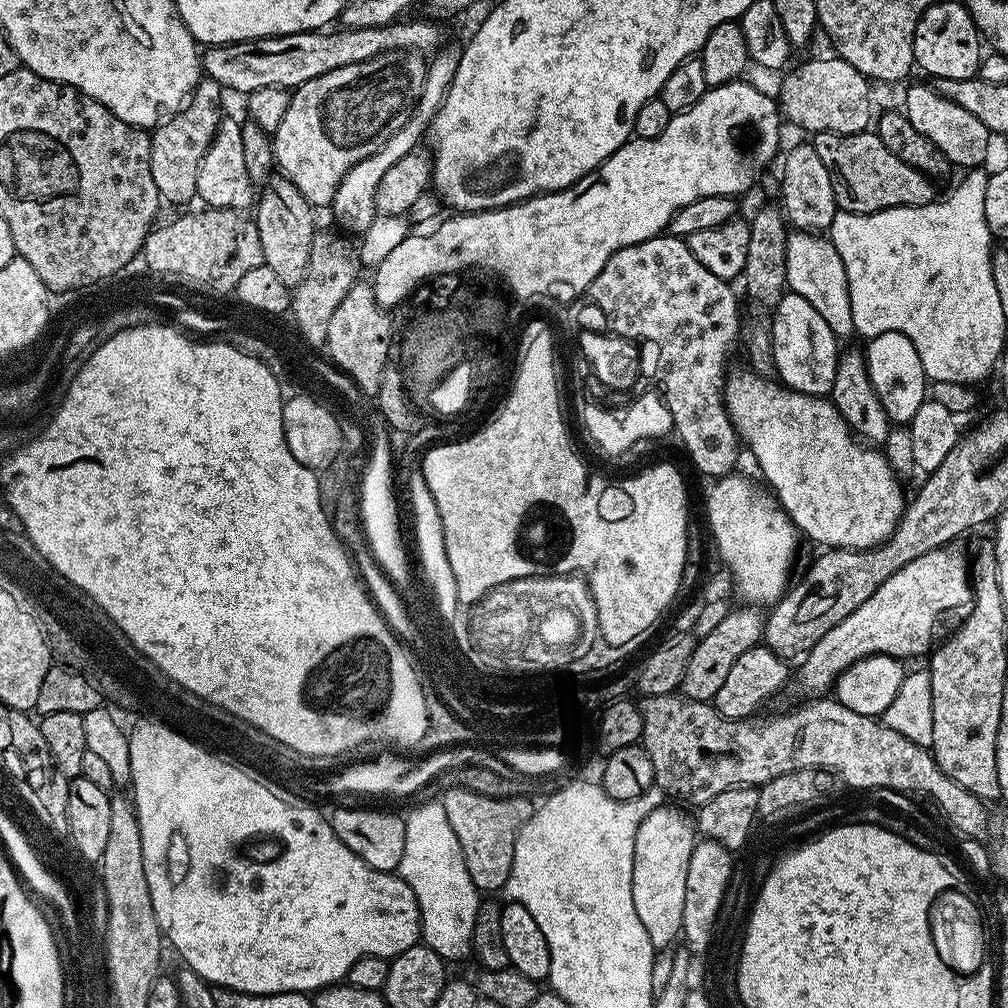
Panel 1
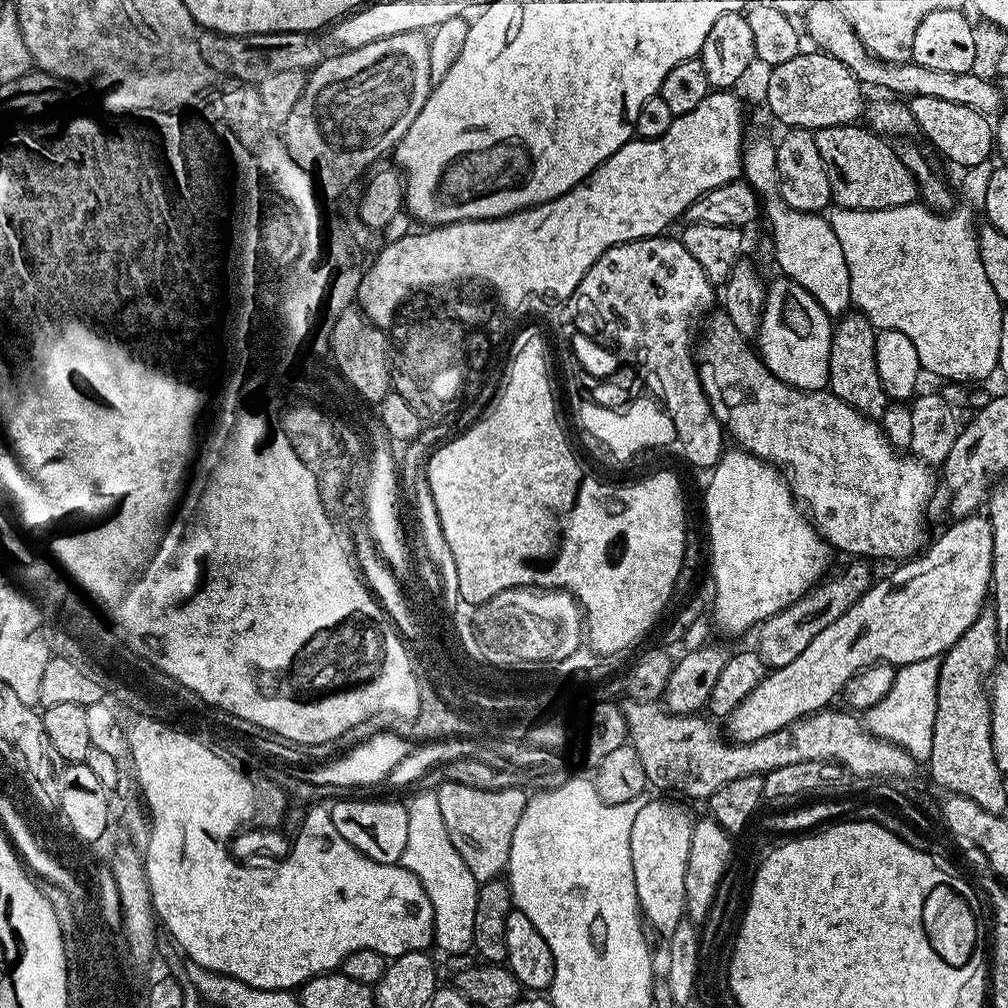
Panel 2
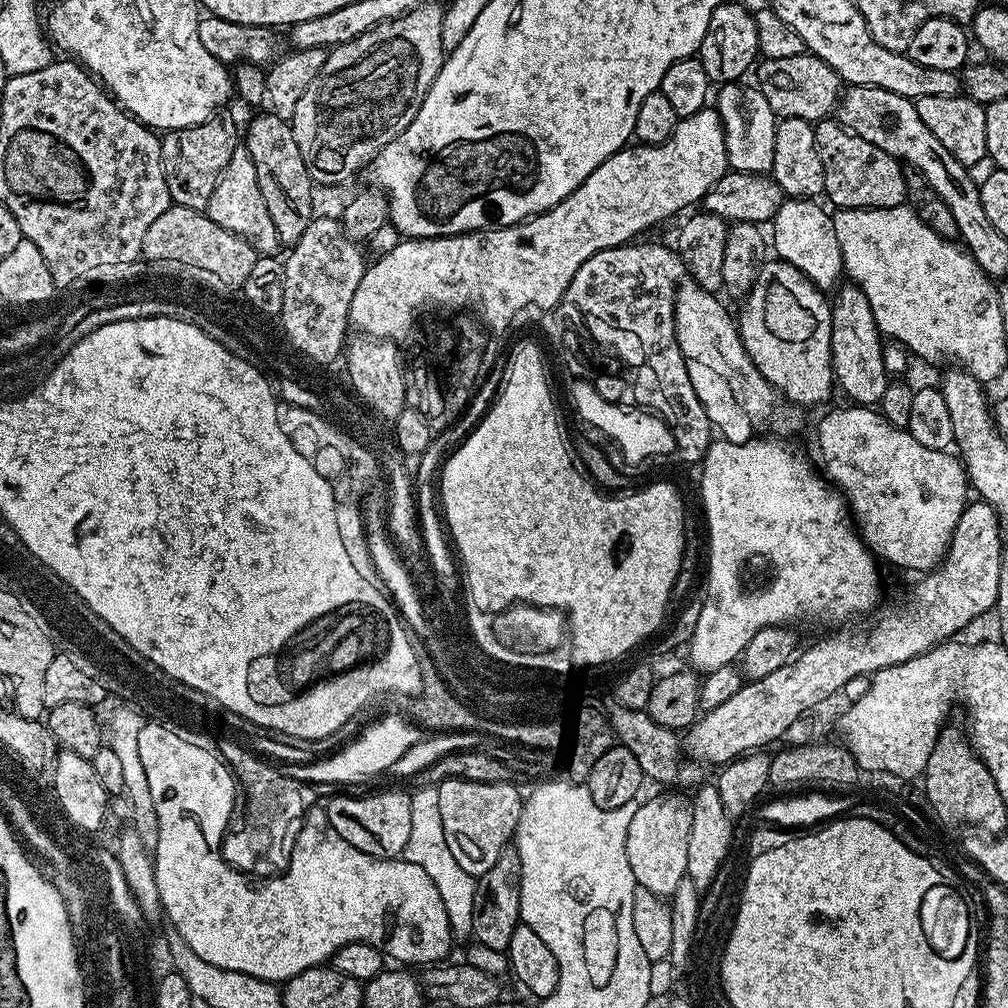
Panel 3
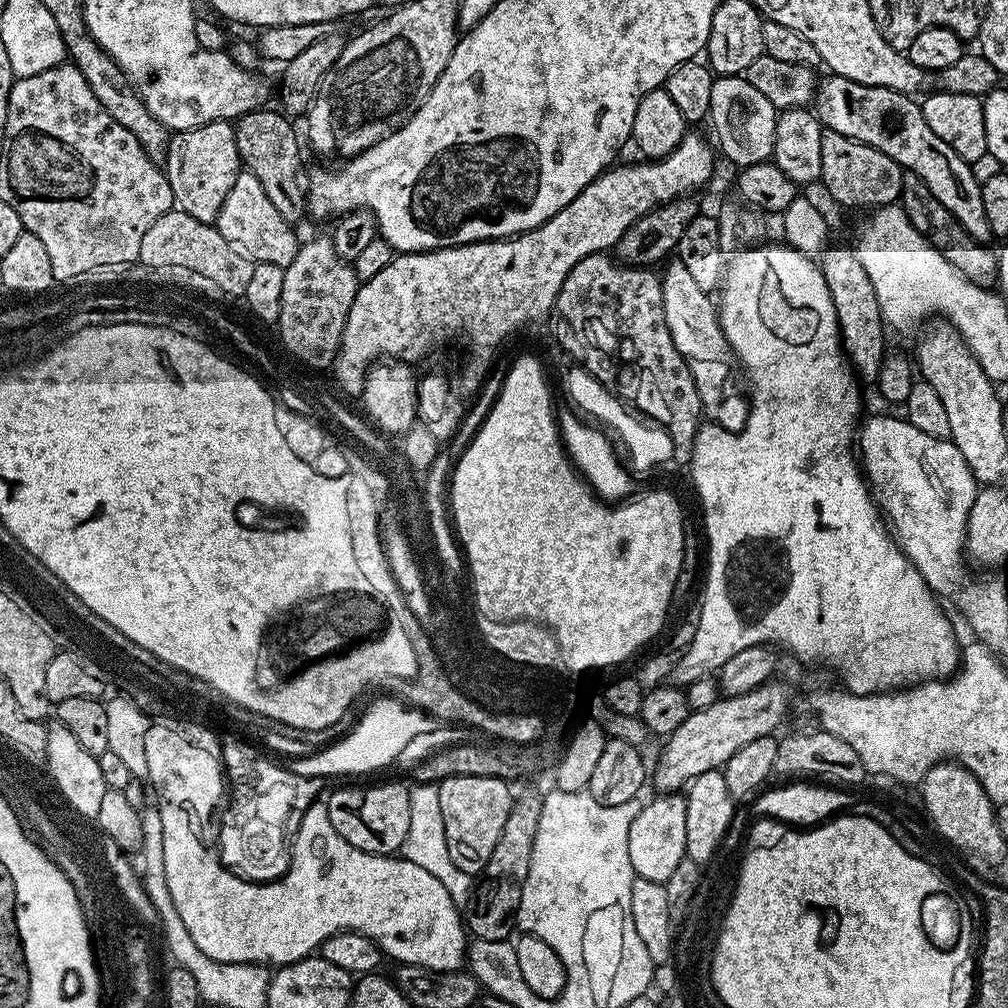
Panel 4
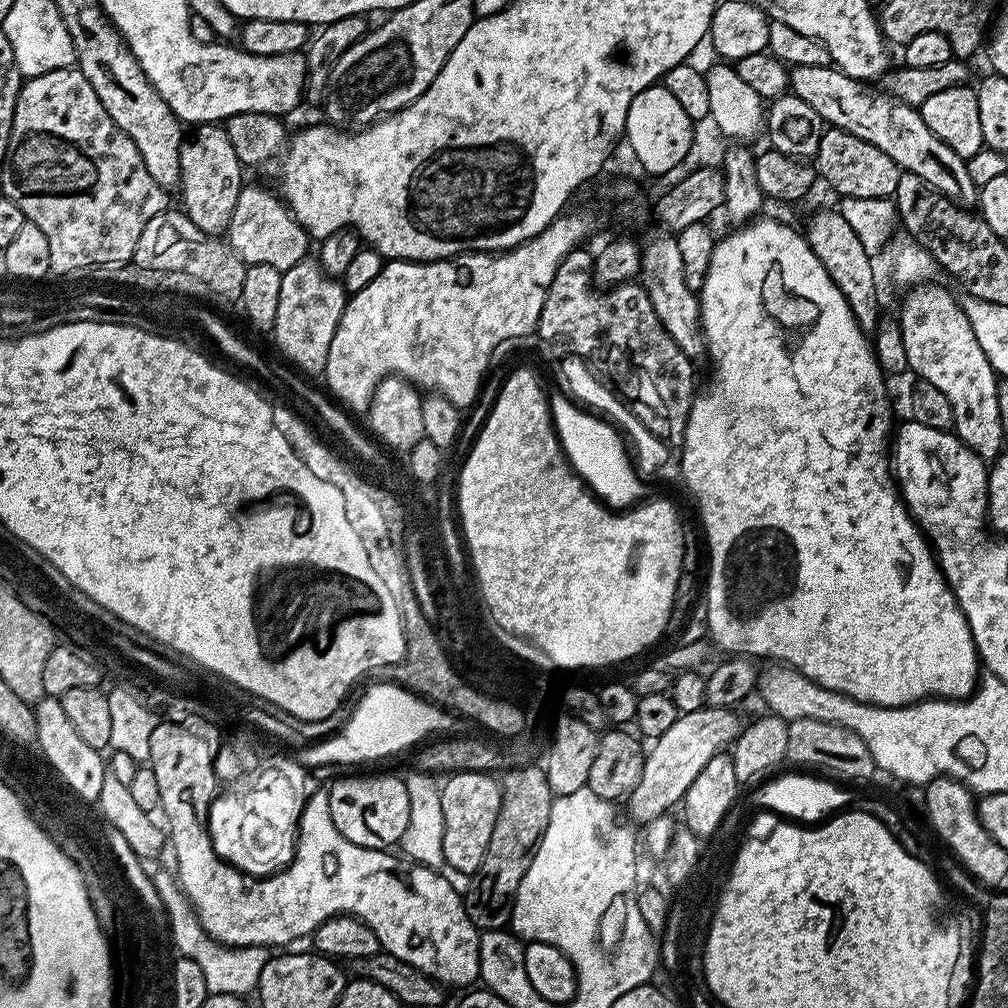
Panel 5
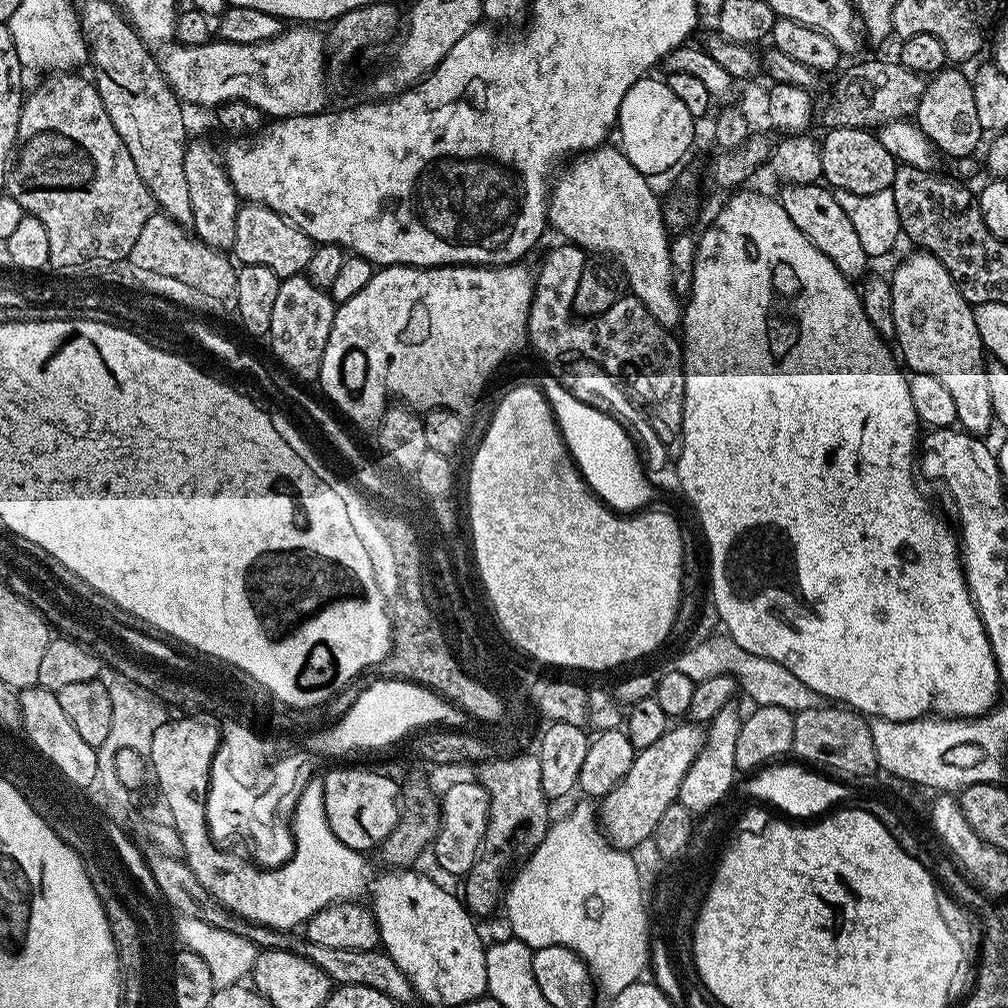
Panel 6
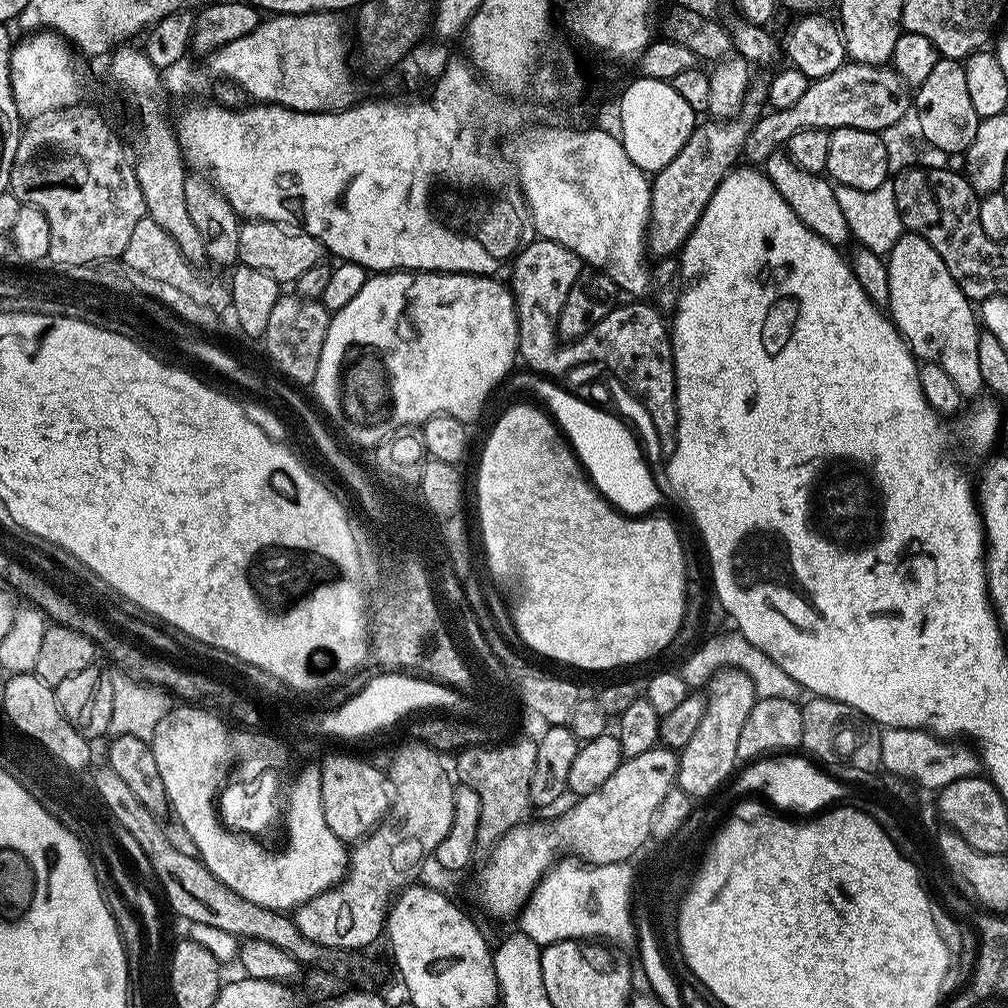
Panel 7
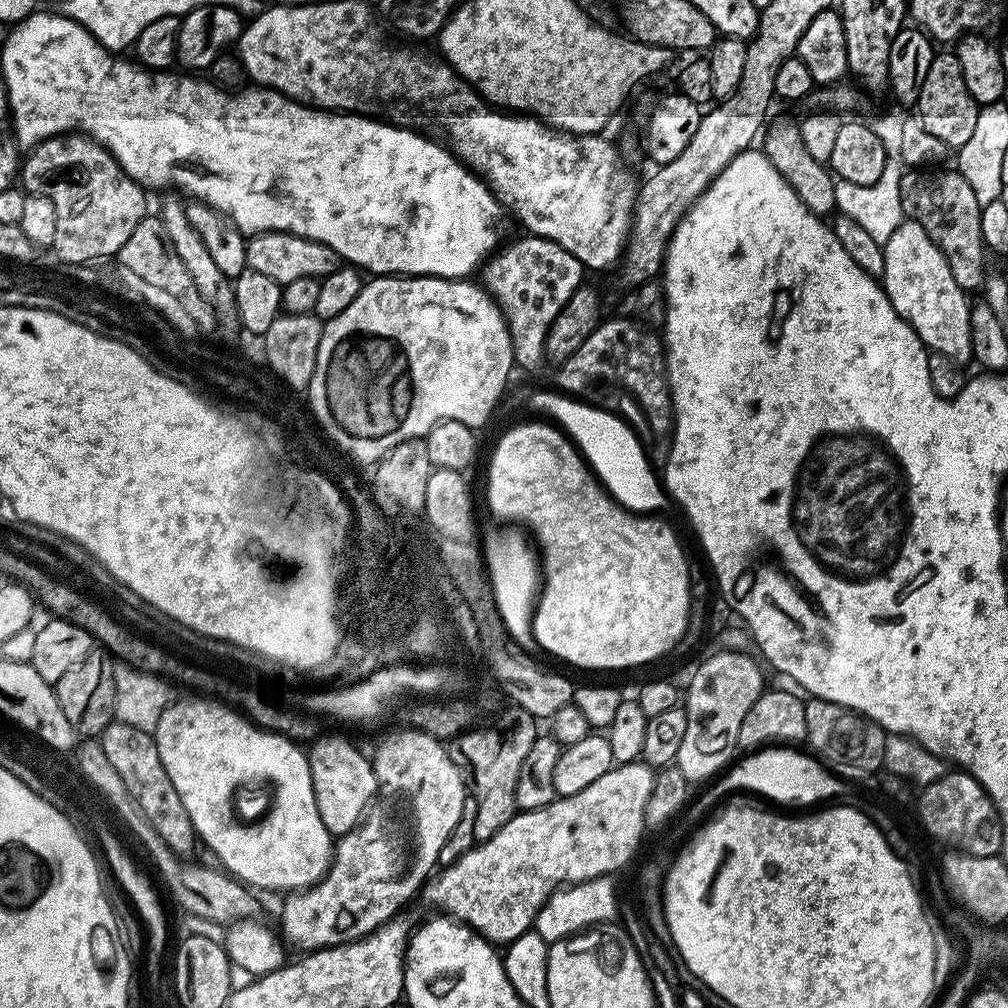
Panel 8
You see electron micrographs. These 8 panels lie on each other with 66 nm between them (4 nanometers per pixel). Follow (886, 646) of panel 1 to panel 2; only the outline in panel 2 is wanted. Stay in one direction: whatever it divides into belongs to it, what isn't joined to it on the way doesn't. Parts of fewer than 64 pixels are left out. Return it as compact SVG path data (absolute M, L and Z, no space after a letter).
M973 514L970 516L961 516L955 519L952 525L941 534L940 537L933 539L919 554L895 565L896 568L889 576L884 576L875 581L870 588L837 621L832 622L812 642L803 650L802 654L795 658L794 662L787 663L781 668L771 669L765 675L762 682L758 682L758 686L754 686L754 690L750 694L746 694L746 698L742 698L742 702L738 702L738 706L727 716L726 724L728 724L727 735L731 737L735 743L749 744L758 738L766 738L766 734L774 734L774 730L782 730L786 726L790 726L790 722L801 720L804 716L811 716L813 712L823 712L829 707L828 704L832 699L839 697L843 693L847 683L850 682L855 675L867 668L874 667L876 664L889 664L893 666L903 666L910 662L922 662L926 658L940 658L944 653L949 652L954 646L954 642L958 642L958 638L962 638L962 634L966 634L966 630L970 630L970 626L980 617L980 613L985 611L987 602L990 600L990 589L992 586L992 563L994 562L994 534L992 533L992 523L988 521L987 515Z

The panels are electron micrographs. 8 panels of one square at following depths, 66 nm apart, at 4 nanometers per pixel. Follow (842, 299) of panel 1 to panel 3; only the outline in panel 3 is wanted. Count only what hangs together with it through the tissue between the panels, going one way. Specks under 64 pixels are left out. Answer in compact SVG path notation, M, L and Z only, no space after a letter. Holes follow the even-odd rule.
M741 83L723 84L714 98L714 107L723 122L729 167L735 172L771 173L774 162L774 138L778 117L760 89ZM796 198L791 201L792 207L791 204L783 206L771 223L770 240L779 259L798 269L820 291L830 292L837 287L840 276L843 277L844 259L838 246L833 215L816 203L810 198Z

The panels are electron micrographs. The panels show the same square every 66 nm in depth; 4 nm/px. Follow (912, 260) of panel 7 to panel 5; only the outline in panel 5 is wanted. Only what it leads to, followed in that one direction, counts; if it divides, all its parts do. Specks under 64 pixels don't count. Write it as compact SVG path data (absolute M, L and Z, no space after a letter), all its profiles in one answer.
M925 282L909 287L908 297L898 313L898 321L902 334L902 343L906 348L908 367L919 379L930 382L930 386L938 386L950 406L954 410L952 428L956 437L970 450L977 452L985 462L995 461L1006 444L1002 434L1002 418L998 418L998 377L990 366L982 346L978 346L978 338L974 334L974 326L970 326L970 318L966 318L961 301L955 300L942 285L937 282Z

